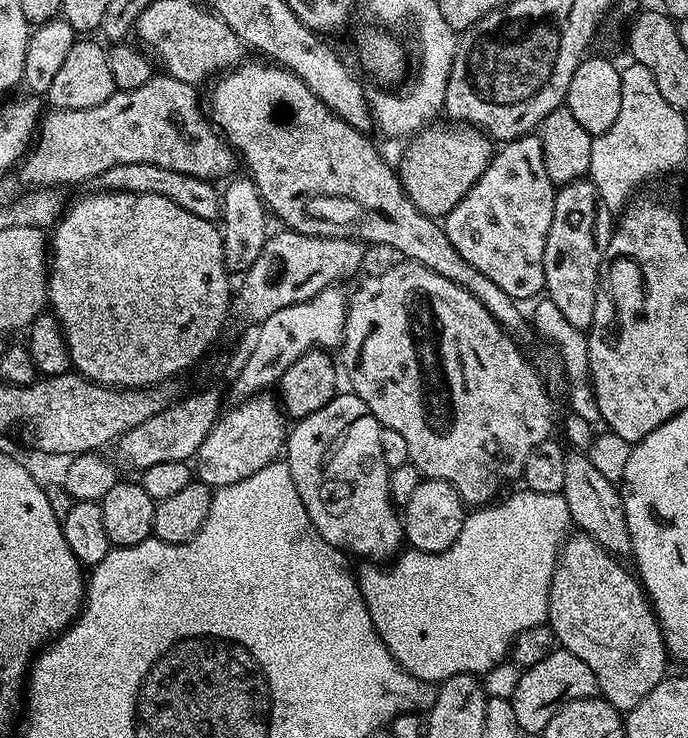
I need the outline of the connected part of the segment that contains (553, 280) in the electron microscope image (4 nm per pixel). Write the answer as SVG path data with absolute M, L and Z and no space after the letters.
M591 179L572 180L557 189L554 215L546 238L546 249L543 250L545 293L565 315L566 322L585 332L593 324L599 271L613 231L613 213L602 202Z

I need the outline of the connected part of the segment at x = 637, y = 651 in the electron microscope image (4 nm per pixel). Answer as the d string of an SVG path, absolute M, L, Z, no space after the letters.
M583 534L569 535L560 549L560 557L556 559L556 569L552 575L552 585L548 595L548 618L546 624L547 627L552 627L552 632L556 635L557 642L560 643L557 645L563 651L574 654L574 658L582 658L582 662L586 662L586 666L590 666L590 670L594 670L594 678L596 679L599 695L603 699L609 700L622 714L627 714L634 706L638 706L638 702L642 702L642 698L646 698L646 694L650 694L650 690L654 690L654 686L658 686L660 680L664 679L669 671L670 657L668 655L668 647L664 644L664 631L661 630L656 613L652 610L648 593L644 591L644 586L639 579L631 571L628 573L620 564L623 563L617 557L610 555L594 538Z

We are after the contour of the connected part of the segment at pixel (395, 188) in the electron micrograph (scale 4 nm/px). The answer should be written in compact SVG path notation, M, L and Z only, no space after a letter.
M260 58L258 60L249 59L247 62L241 62L235 68L223 73L211 85L212 88L212 108L210 104L210 119L217 129L222 133L225 140L232 145L232 151L237 153L242 164L245 164L247 175L251 176L252 181L258 186L260 197L264 200L264 207L269 213L272 212L281 220L285 229L301 232L307 236L337 236L338 238L350 238L358 240L365 245L371 244L389 244L396 252L401 252L401 257L407 258L409 261L424 264L430 270L434 270L438 274L442 274L442 278L450 278L450 282L454 282L458 286L462 286L470 294L474 294L474 298L478 298L478 302L482 302L482 306L486 306L486 310L490 310L490 314L500 324L500 327L517 342L525 342L531 336L534 336L533 329L530 327L529 321L520 313L521 305L514 298L510 298L510 294L506 294L506 290L501 290L496 283L490 282L490 278L486 278L486 274L482 274L482 270L478 270L474 266L470 266L470 262L466 262L466 258L462 258L462 254L458 254L458 250L454 250L454 246L450 242L450 238L446 235L443 227L433 217L424 216L416 209L412 199L404 193L404 188L400 185L400 178L395 167L392 168L386 161L380 157L380 152L374 145L368 141L369 137L363 132L354 129L353 126L347 124L342 118L331 112L326 105L322 103L306 86L306 82L302 78L298 78L288 68L281 66L270 66L267 68L265 61Z

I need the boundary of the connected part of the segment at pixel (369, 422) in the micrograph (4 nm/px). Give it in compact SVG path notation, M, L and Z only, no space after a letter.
M338 394L326 402L322 410L314 410L314 414L295 421L288 433L286 445L290 478L294 478L294 486L298 486L298 498L302 498L302 506L306 506L306 514L310 514L310 522L314 522L318 534L322 534L330 546L353 557L364 556L360 558L368 562L391 561L405 543L402 516L397 505L392 502L388 485L390 470L386 466L386 458L382 458L381 427L378 418L374 418L362 398Z

